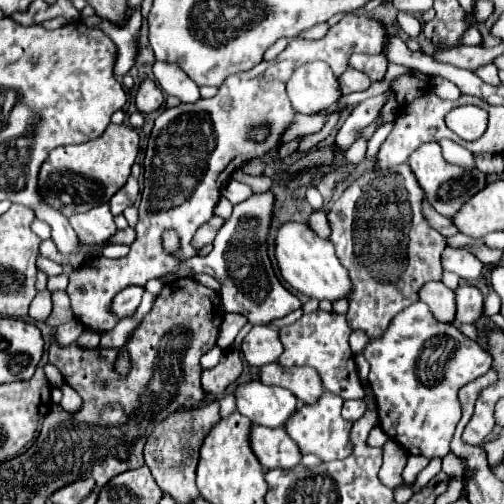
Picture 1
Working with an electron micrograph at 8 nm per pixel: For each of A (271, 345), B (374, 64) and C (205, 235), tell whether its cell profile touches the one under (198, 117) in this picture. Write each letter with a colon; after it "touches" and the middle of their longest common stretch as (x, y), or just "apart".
A: apart
B: touches (362, 53)
C: touches (195, 233)

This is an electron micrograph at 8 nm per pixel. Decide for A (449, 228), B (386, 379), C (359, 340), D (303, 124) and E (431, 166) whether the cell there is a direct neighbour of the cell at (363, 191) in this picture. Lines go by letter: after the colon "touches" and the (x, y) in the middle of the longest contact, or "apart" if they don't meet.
A: touches (428, 222)
B: touches (391, 320)
C: touches (363, 331)
D: apart
E: touches (416, 179)

